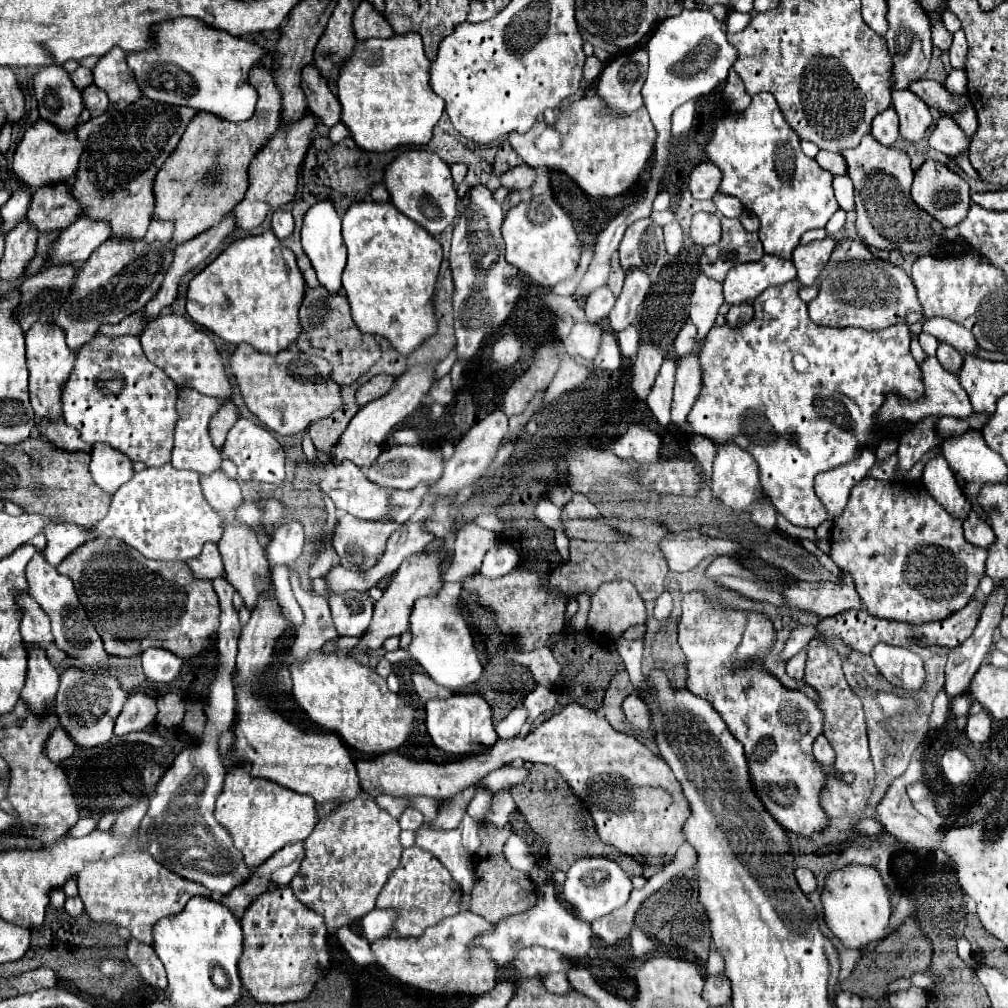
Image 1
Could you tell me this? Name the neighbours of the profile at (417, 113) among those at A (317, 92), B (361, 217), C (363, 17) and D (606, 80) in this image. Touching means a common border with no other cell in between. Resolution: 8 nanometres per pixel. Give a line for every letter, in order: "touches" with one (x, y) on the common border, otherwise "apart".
A: touches (341, 106)
B: apart
C: touches (375, 37)
D: apart

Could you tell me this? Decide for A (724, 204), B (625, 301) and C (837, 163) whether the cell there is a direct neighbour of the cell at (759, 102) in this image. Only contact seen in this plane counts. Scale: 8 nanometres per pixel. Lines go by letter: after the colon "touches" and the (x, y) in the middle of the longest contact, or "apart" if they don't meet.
A: touches (733, 196)
B: apart
C: touches (823, 168)

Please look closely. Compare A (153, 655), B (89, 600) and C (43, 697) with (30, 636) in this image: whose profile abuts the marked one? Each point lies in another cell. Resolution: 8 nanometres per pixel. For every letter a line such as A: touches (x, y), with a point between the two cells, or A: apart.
A: apart
B: apart
C: touches (45, 654)

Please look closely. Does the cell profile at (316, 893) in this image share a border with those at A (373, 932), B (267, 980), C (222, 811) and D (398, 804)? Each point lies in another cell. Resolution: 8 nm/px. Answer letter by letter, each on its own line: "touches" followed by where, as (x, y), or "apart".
A: touches (365, 914)
B: touches (310, 909)
C: touches (313, 830)
D: touches (384, 809)

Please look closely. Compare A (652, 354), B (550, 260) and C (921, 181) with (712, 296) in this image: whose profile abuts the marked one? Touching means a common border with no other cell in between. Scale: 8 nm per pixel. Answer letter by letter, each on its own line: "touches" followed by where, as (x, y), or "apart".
A: apart
B: apart
C: apart

